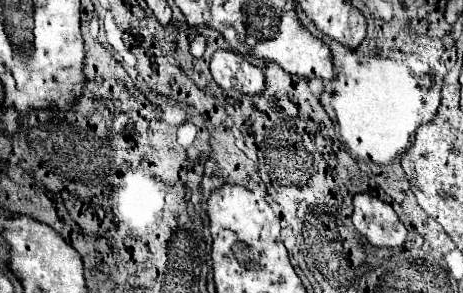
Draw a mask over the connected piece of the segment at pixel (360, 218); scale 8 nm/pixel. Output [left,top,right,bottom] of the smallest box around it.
[353,193,407,247]

